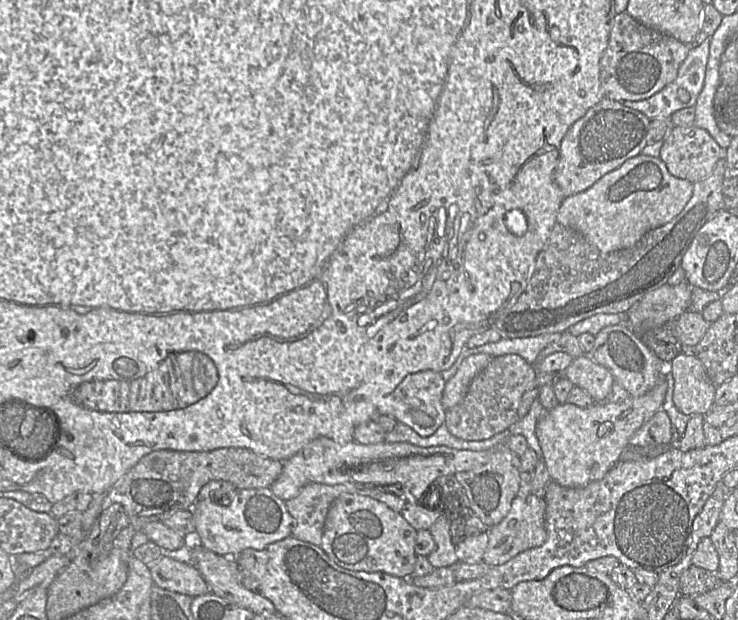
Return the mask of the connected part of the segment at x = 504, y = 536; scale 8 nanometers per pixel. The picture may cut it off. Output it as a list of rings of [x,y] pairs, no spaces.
[[[517,495],[504,519],[496,526],[487,528],[489,540],[483,562],[490,567],[502,565],[525,550],[543,545],[547,539],[545,513],[544,499],[534,495]]]

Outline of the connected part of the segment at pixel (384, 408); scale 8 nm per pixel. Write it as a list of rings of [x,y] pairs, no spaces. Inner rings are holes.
[[[425,370],[406,376],[396,389],[389,395],[381,398],[377,404],[378,415],[393,417],[397,423],[403,423],[423,437],[433,435],[445,423],[445,409],[442,396],[446,382],[440,372]],[[420,410],[430,416],[434,424],[425,427],[416,422],[413,411]]]

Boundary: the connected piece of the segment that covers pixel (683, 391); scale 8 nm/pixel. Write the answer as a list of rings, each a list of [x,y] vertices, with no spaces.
[[[683,351],[670,364],[676,408],[685,415],[705,415],[714,406],[716,386],[701,361]]]

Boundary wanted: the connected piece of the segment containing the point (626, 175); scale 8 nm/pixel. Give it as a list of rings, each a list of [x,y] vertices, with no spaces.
[[[639,154],[605,174],[587,190],[564,198],[557,213],[557,223],[581,234],[600,252],[610,253],[634,246],[651,230],[670,222],[690,200],[694,183],[670,174],[659,157]]]

